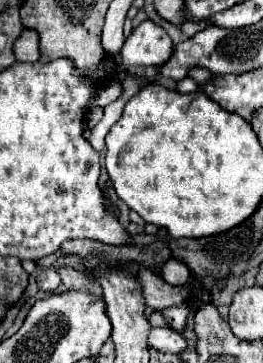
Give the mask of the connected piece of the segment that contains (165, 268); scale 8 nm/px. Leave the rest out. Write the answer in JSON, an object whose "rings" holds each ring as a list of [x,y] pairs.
{"rings":[[[171,257],[161,267],[161,275],[166,282],[174,286],[182,286],[189,280],[190,271],[186,264]]]}

